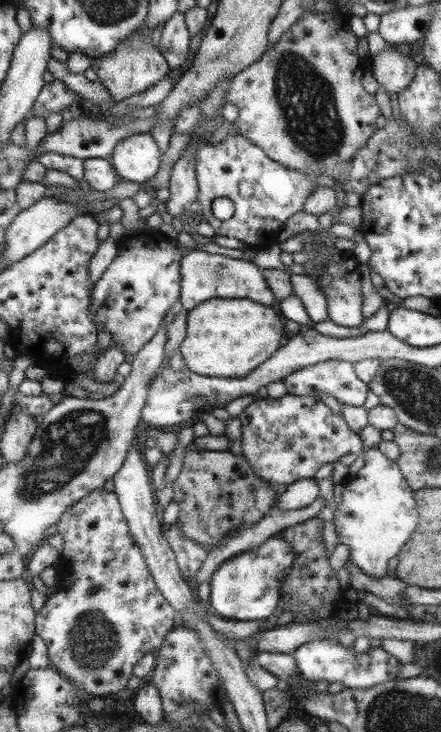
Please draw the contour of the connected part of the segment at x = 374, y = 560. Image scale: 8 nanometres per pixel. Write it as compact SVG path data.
M373 447L362 454L364 464L353 476L344 480L341 502L332 504L334 530L339 544L347 546L348 559L368 577L385 576L387 564L399 554L417 526L417 508L404 475L396 461L389 460Z

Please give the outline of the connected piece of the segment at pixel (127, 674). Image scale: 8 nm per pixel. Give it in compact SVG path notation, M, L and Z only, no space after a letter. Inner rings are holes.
M96 489L84 496L60 516L55 528L63 540L60 565L56 570L58 587L37 613L36 633L46 646L50 666L74 683L81 694L90 698L116 693L127 687L135 664L153 648L159 648L171 631L171 626L176 623L173 622L172 605L156 587L113 491Z

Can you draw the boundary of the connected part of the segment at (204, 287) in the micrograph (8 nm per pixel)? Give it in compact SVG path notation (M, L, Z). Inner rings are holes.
M191 249L186 250L181 257L180 273L181 296L179 302L187 311L209 299L246 298L257 301L257 304L272 306L273 293L263 280L260 269L249 260Z

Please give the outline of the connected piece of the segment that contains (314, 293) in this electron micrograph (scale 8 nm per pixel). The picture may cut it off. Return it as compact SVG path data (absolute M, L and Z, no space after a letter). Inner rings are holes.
M289 273L292 293L300 298L310 322L327 320L324 294L316 287L316 282L308 276Z

